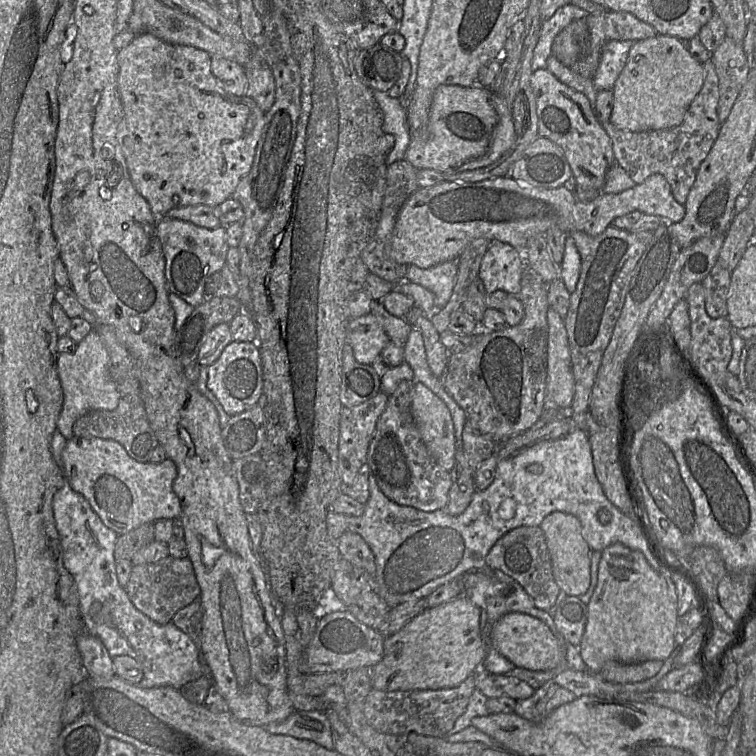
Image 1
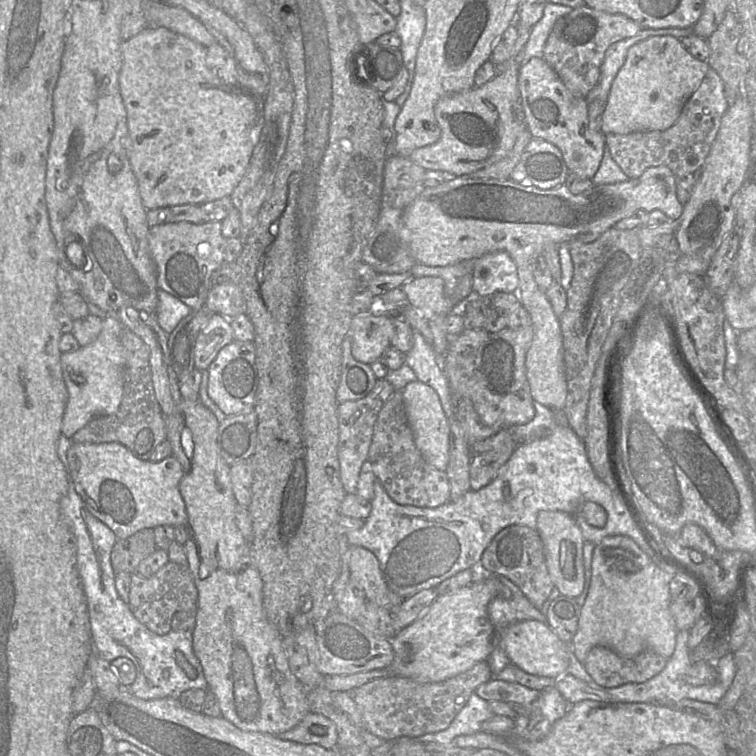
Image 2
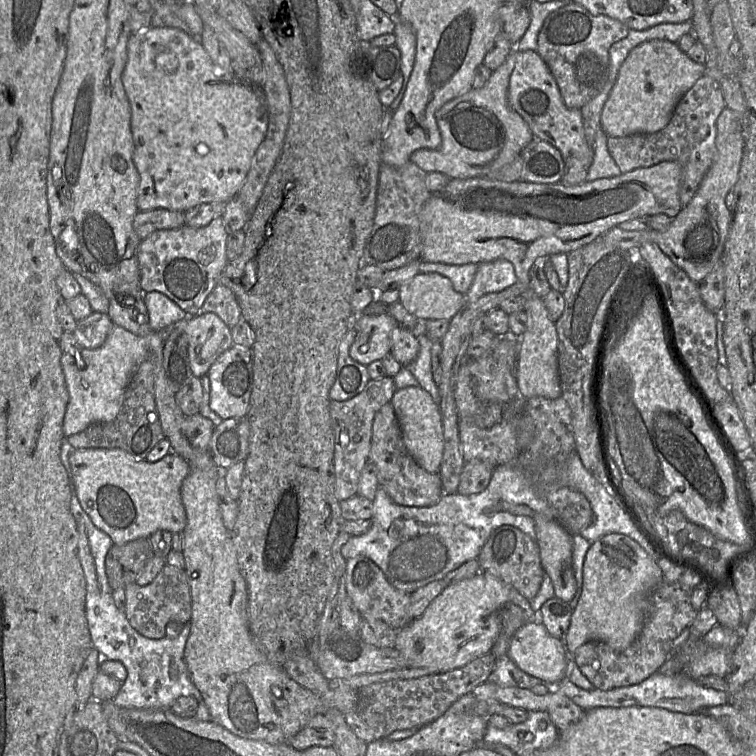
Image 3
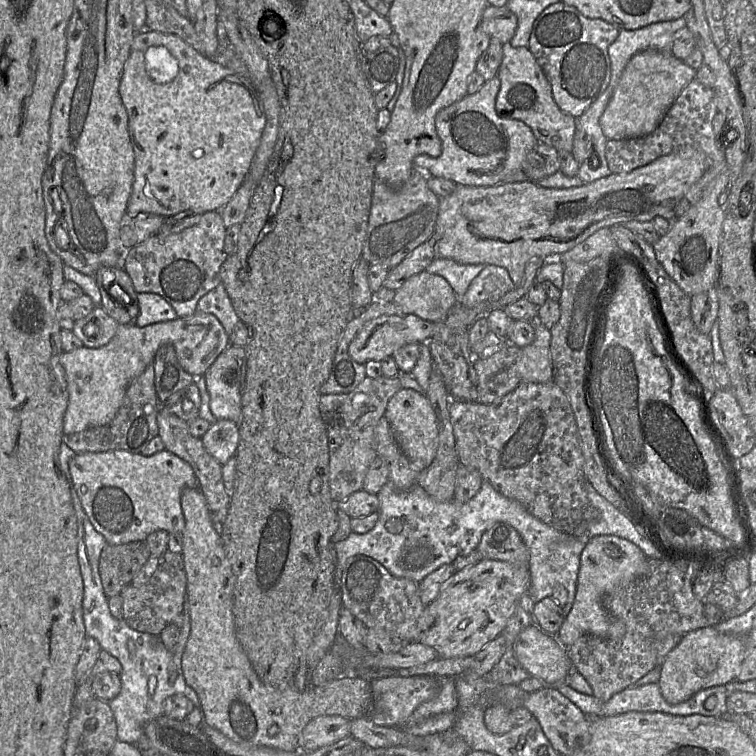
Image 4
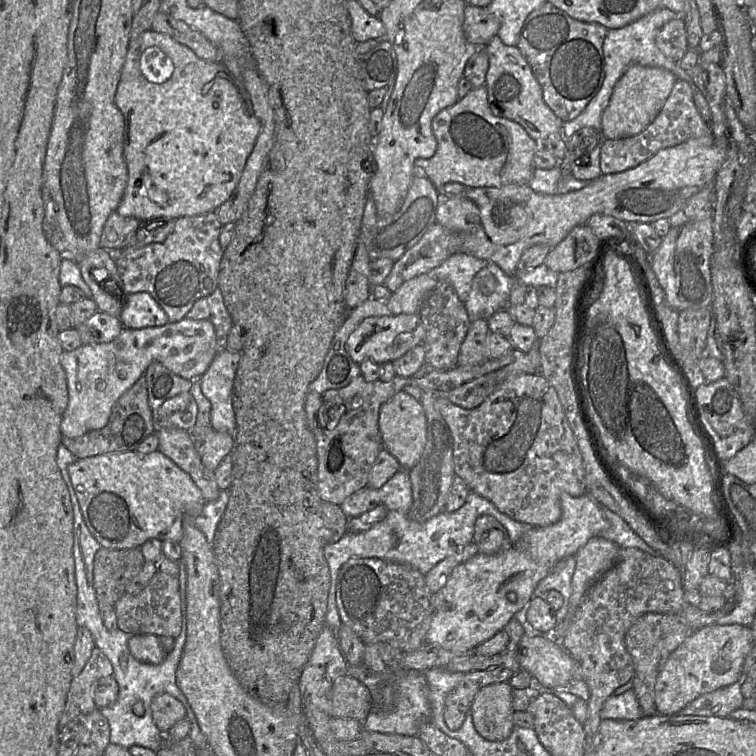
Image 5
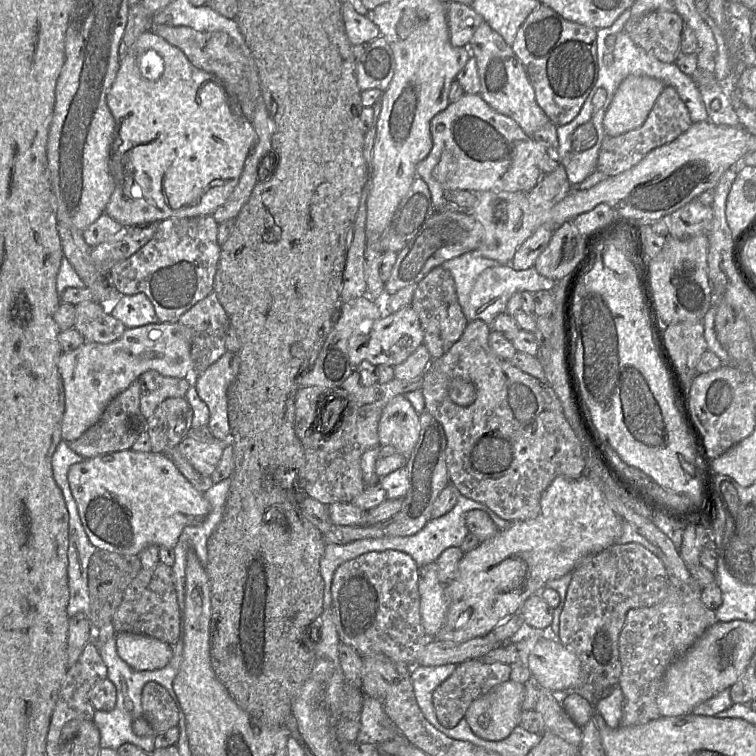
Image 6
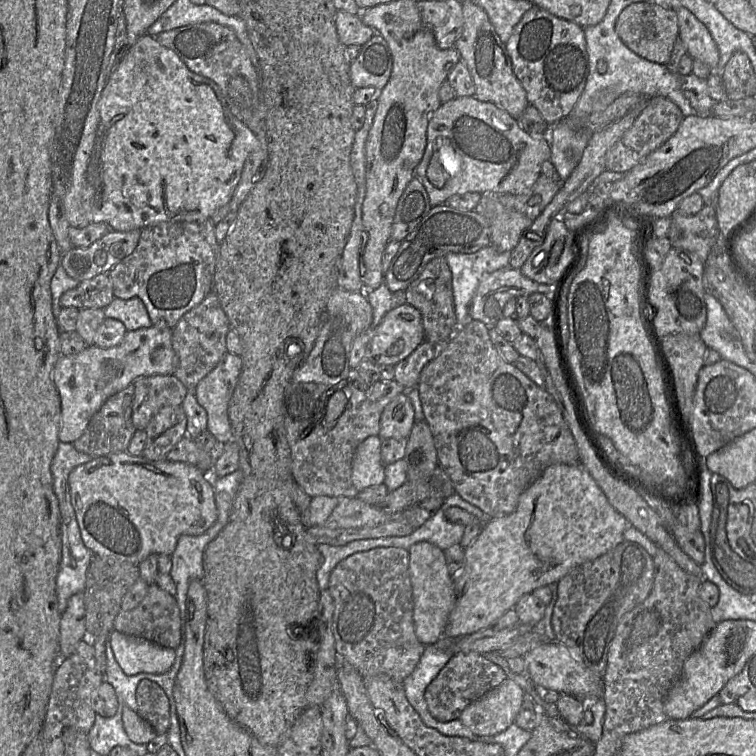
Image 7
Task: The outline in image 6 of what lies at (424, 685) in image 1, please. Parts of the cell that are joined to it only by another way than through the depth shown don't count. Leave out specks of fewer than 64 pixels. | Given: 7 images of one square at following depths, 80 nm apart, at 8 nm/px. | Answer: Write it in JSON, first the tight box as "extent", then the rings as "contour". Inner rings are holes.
{"extent":[434,475,622,643],"contour":[[[585,475],[575,480],[563,476],[556,477],[544,491],[540,500],[540,505],[541,511],[536,518],[513,522],[507,529],[499,531],[496,536],[480,542],[476,548],[464,554],[459,563],[456,577],[445,585],[445,595],[448,602],[446,619],[434,639],[444,642],[460,643],[491,633],[501,622],[505,621],[510,616],[519,613],[524,602],[530,596],[539,594],[538,592],[545,587],[545,584],[548,581],[560,578],[561,576],[572,572],[577,567],[581,559],[600,553],[608,547],[616,544],[621,535],[622,519],[609,506],[601,489]]]}

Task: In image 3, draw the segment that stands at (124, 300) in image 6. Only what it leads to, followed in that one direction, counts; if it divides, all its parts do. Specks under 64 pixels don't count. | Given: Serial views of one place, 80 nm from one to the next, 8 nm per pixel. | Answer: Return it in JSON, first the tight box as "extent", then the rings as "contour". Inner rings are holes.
{"extent":[143,291,188,331],"contour":[[[158,291],[145,293],[143,301],[148,312],[148,324],[154,331],[164,331],[188,316],[174,301]]]}

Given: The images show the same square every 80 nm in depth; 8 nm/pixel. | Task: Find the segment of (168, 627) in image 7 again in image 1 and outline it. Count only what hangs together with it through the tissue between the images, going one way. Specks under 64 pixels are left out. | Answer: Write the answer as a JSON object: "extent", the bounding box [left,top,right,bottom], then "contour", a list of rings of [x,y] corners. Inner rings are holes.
{"extent":[125,556,201,625],"contour":[[[169,556],[155,564],[135,565],[125,589],[134,606],[159,625],[172,622],[179,610],[189,606],[201,594],[193,564],[188,557]]]}

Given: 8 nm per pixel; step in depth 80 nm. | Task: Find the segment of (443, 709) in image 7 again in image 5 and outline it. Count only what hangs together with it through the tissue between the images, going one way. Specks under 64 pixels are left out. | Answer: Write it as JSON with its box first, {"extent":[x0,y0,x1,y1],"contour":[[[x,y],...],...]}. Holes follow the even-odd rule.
{"extent":[444,666,513,730],"contour":[[[503,666],[468,672],[462,681],[445,698],[444,721],[451,730],[461,727],[466,713],[471,713],[471,705],[478,692],[491,684],[509,682],[513,672]]]}

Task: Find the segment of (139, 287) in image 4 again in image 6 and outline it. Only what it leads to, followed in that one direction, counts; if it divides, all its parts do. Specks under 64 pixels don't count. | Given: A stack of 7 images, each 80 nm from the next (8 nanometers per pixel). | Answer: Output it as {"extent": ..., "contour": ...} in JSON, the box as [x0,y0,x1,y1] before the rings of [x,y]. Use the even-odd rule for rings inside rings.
{"extent":[109,215,221,323],"contour":[[[212,215],[162,220],[156,223],[151,240],[109,270],[109,284],[120,295],[145,294],[159,322],[175,323],[182,314],[214,290],[221,253],[217,232],[218,223]]]}

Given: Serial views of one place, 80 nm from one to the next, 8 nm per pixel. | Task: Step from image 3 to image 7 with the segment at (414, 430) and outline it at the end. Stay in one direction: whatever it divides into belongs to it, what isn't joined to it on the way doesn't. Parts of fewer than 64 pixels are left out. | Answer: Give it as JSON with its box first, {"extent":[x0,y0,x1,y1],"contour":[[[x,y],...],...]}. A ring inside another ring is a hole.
{"extent":[378,392,415,439],"contour":[[[402,392],[384,408],[378,436],[381,439],[408,439],[415,422],[413,405],[407,392]]]}

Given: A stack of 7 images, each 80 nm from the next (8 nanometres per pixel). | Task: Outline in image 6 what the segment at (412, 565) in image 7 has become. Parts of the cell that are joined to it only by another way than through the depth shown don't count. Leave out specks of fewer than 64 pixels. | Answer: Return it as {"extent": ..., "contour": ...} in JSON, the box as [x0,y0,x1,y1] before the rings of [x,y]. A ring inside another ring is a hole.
{"extent":[418,562,448,639],"contour":[[[435,562],[419,568],[418,589],[422,626],[426,636],[434,639],[445,622],[448,609],[445,585],[439,581]]]}

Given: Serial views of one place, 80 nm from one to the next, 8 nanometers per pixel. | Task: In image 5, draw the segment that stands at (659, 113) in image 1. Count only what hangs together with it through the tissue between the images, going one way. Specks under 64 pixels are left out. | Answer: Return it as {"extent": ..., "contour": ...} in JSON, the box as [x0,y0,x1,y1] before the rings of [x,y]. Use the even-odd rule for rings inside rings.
{"extent":[601,66,676,139],"contour":[[[630,66],[616,83],[610,101],[602,113],[601,125],[606,139],[621,139],[641,133],[656,118],[669,97],[676,76],[663,68]]]}

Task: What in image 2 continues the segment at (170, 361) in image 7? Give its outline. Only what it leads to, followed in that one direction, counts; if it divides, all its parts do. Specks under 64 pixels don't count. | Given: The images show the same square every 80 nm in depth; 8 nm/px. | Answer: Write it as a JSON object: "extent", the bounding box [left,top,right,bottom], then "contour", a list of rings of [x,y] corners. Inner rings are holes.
{"extent":[61,314,233,438],"contour":[[[212,314],[195,342],[195,368],[200,371],[207,370],[220,350],[233,340],[230,320],[219,314]],[[106,317],[98,337],[75,352],[61,354],[63,379],[68,391],[68,402],[64,412],[61,431],[67,438],[98,416],[112,415],[120,407],[124,388],[126,350],[121,342],[123,325],[120,321]]]}

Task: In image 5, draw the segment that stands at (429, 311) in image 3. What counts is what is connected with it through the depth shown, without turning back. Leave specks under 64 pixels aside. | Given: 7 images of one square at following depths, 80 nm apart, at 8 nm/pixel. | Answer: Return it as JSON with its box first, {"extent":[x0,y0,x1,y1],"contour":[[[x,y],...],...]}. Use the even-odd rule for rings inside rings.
{"extent":[386,274,438,315],"contour":[[[422,274],[404,282],[386,301],[392,315],[418,314],[426,296],[437,286],[438,280]]]}

